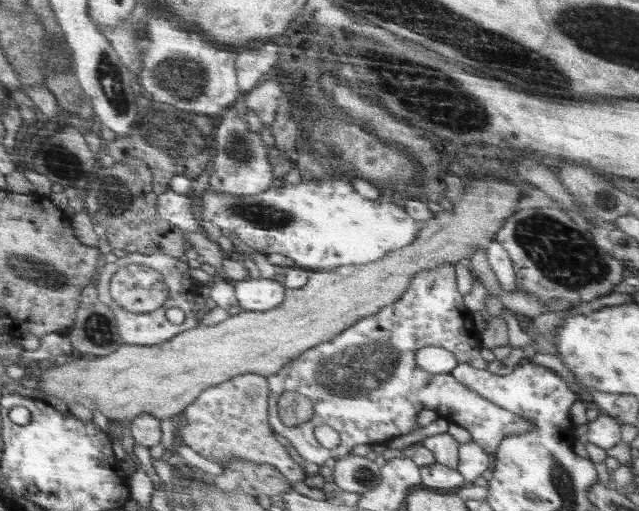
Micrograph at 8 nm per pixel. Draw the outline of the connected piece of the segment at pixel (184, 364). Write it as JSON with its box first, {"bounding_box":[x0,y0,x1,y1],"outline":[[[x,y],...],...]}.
{"bounding_box":[25,177,521,424],"outline":[[[481,177],[481,179],[473,179],[473,181],[469,181],[467,185],[465,185],[465,191],[463,191],[463,195],[461,195],[461,199],[459,199],[459,203],[455,205],[455,209],[451,209],[451,211],[443,211],[441,215],[445,215],[447,213],[447,217],[441,217],[441,215],[435,215],[433,219],[428,219],[427,221],[421,222],[420,233],[416,237],[415,241],[411,242],[406,247],[401,248],[400,250],[396,250],[390,252],[388,255],[385,255],[384,258],[381,258],[377,261],[373,261],[367,263],[365,265],[351,265],[351,266],[340,266],[333,270],[321,270],[321,271],[312,271],[309,275],[309,279],[307,284],[300,289],[286,289],[285,291],[285,299],[283,299],[283,303],[279,304],[277,307],[267,311],[245,311],[239,313],[239,315],[230,316],[228,319],[221,321],[218,325],[213,326],[198,326],[195,329],[189,329],[187,332],[182,332],[181,334],[177,334],[175,338],[171,338],[167,342],[157,343],[155,345],[129,345],[129,344],[121,344],[113,353],[110,353],[106,356],[85,356],[78,360],[73,360],[71,362],[66,361],[61,366],[54,366],[49,370],[41,371],[40,375],[34,377],[32,380],[26,380],[25,382],[32,389],[33,396],[31,399],[34,400],[44,400],[44,398],[48,396],[55,396],[63,401],[66,404],[71,403],[80,403],[85,407],[89,408],[92,413],[96,409],[101,411],[103,415],[107,417],[108,420],[118,420],[125,422],[126,424],[130,422],[133,418],[136,418],[138,415],[148,413],[153,414],[157,419],[166,419],[171,418],[173,415],[180,414],[185,411],[188,406],[191,406],[200,395],[203,394],[206,390],[211,387],[216,386],[217,384],[222,384],[223,382],[227,382],[228,379],[236,378],[237,375],[243,375],[247,373],[255,373],[259,375],[263,375],[265,377],[269,377],[277,371],[281,370],[284,366],[287,366],[289,362],[292,362],[295,358],[299,358],[301,354],[304,353],[305,350],[309,348],[315,347],[318,343],[323,343],[329,341],[330,339],[336,338],[337,335],[340,335],[344,330],[347,330],[349,327],[352,327],[353,324],[357,324],[361,319],[367,318],[369,315],[375,315],[379,310],[384,309],[386,305],[391,305],[397,300],[401,298],[401,296],[405,295],[405,292],[408,291],[409,284],[412,283],[413,278],[417,276],[417,273],[427,272],[429,270],[433,270],[435,268],[439,268],[439,266],[445,266],[447,264],[458,264],[459,262],[464,263],[465,260],[469,260],[473,256],[473,253],[477,251],[477,248],[487,249],[487,245],[492,243],[492,240],[495,239],[495,233],[500,231],[501,227],[503,227],[503,223],[509,217],[515,214],[515,209],[517,209],[517,204],[519,203],[519,198],[521,197],[521,193],[519,193],[520,189],[517,189],[517,186],[514,183],[503,181],[501,178],[493,177]]]}

